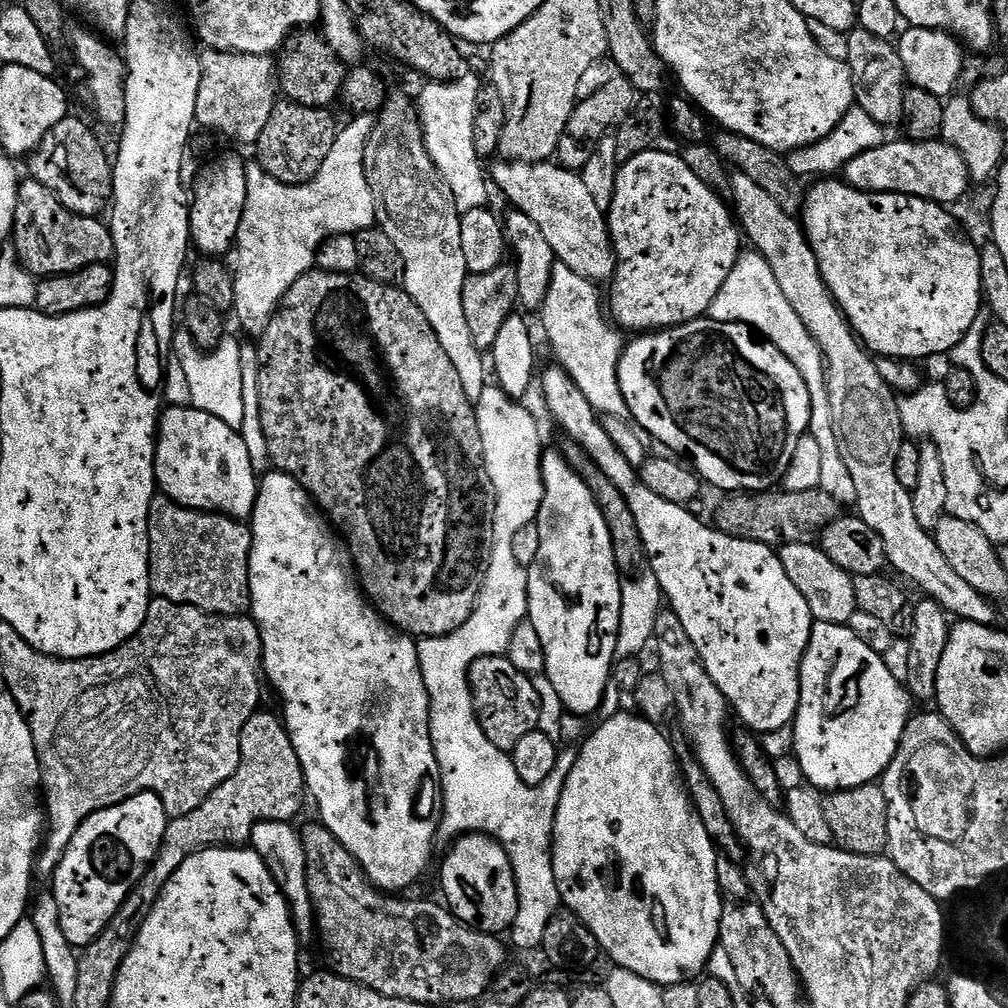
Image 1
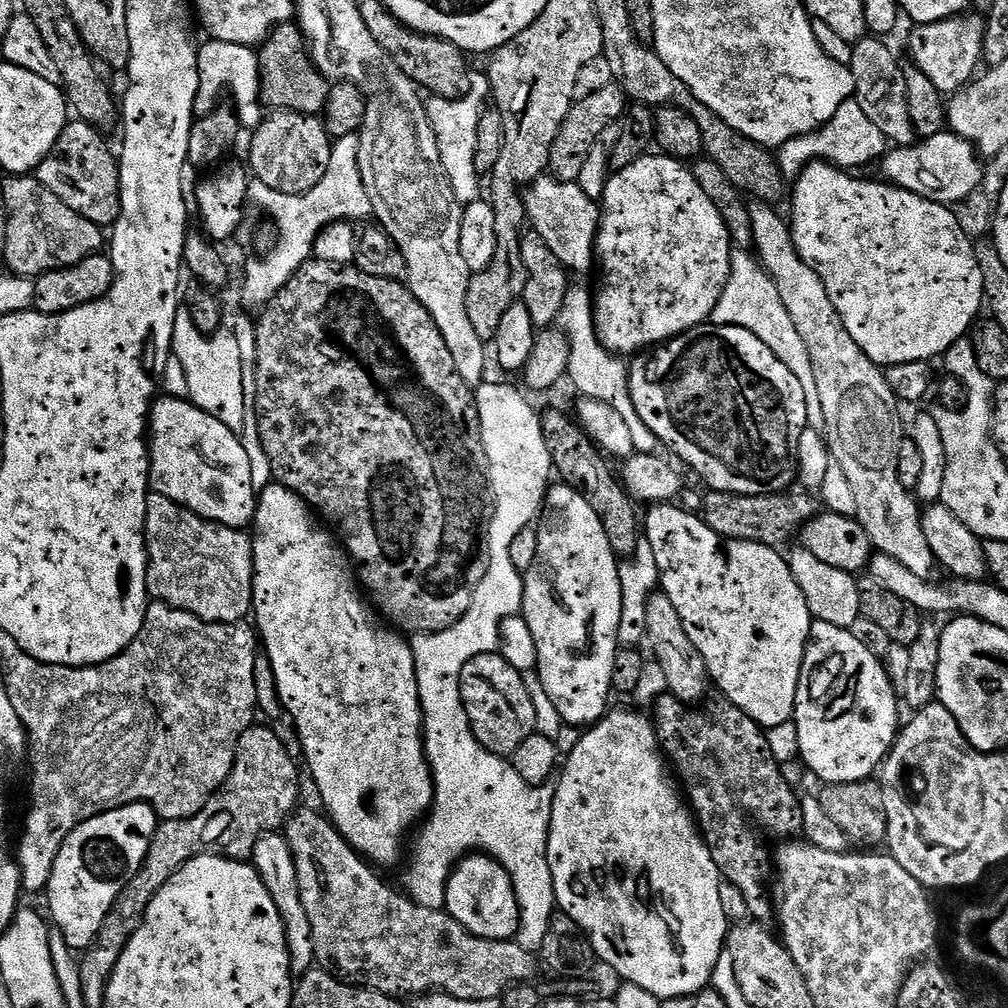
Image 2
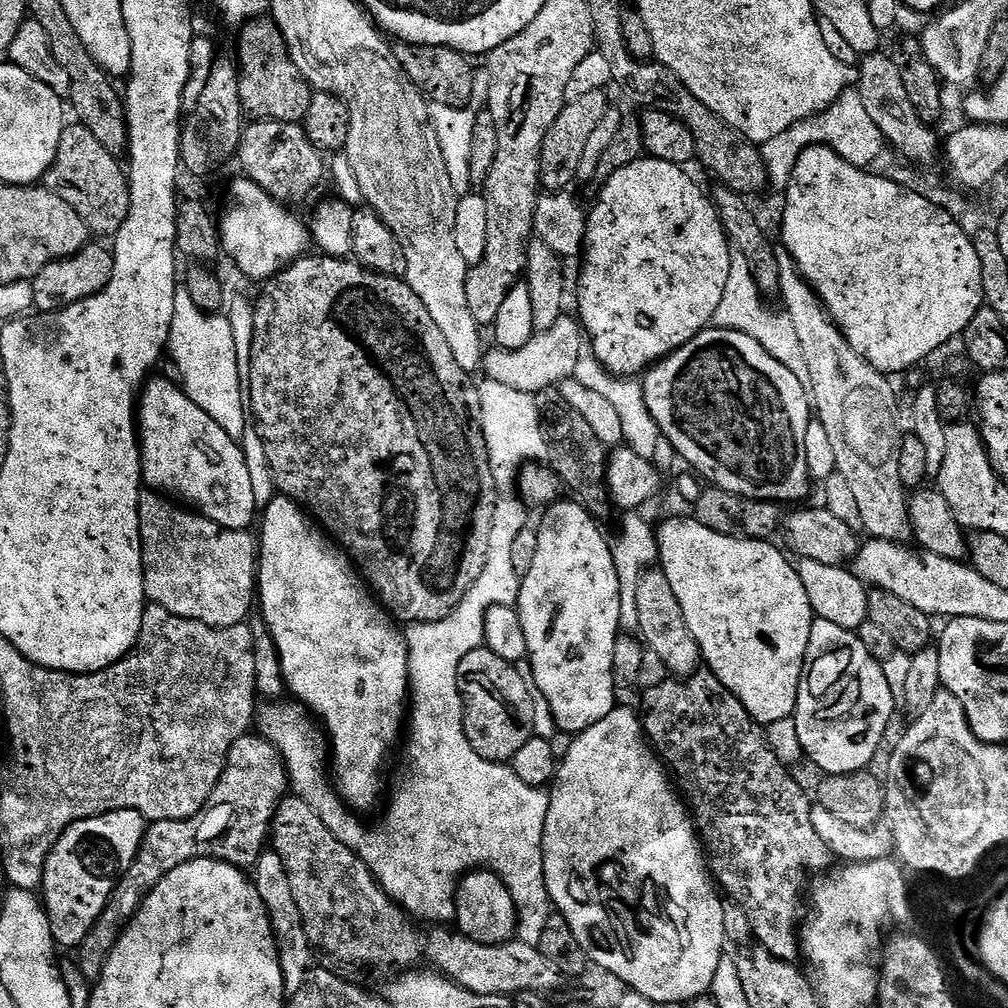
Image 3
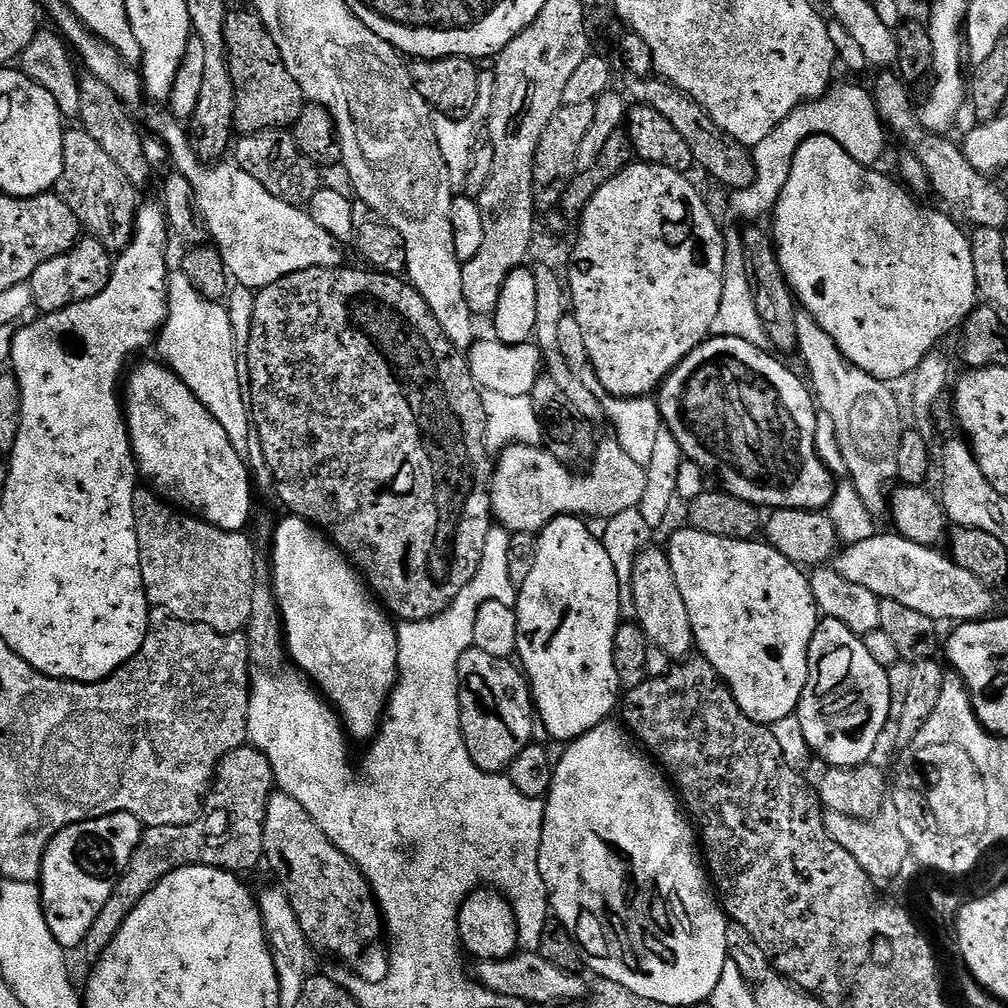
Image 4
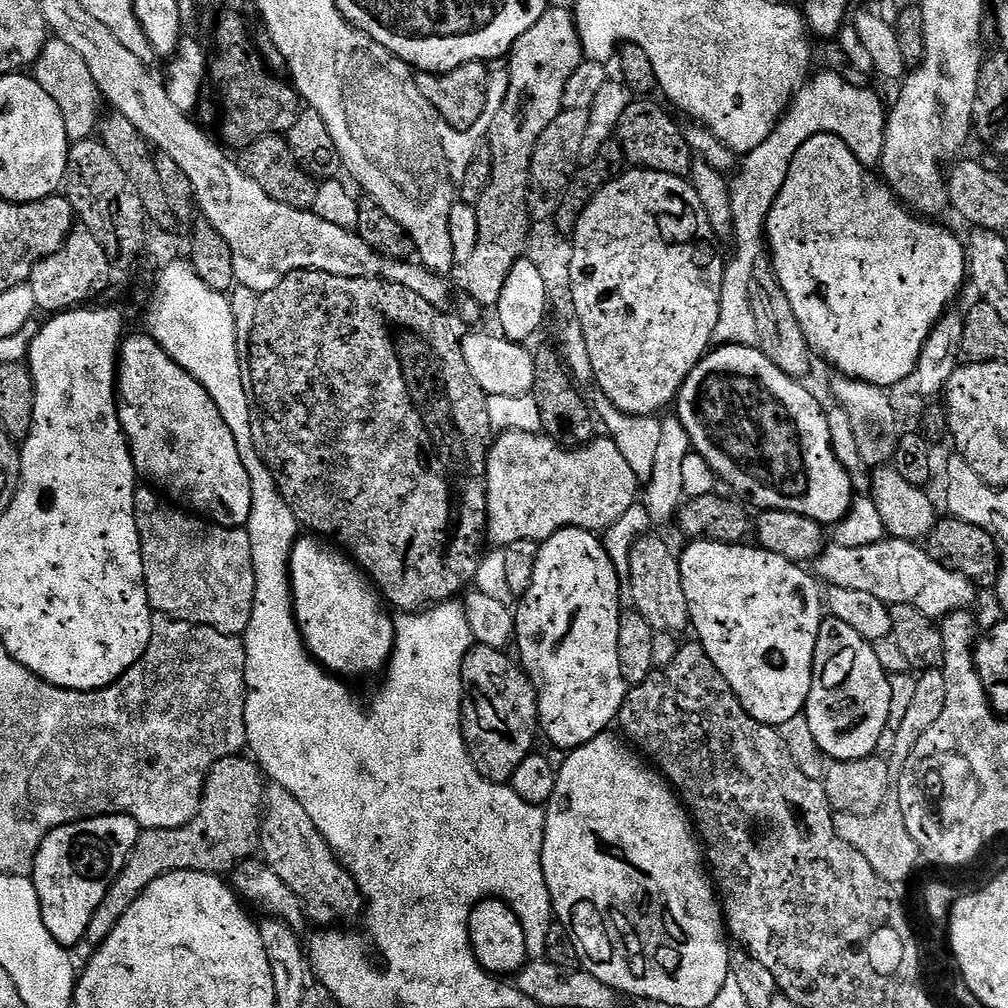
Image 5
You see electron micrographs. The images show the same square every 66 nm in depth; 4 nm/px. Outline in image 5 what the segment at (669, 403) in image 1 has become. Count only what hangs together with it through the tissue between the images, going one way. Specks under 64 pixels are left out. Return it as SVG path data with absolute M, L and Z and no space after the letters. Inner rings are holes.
M721 344L708 351L684 379L684 384L680 391L677 392L674 401L674 415L680 420L686 434L689 436L691 451L704 458L709 464L710 470L716 473L717 477L730 482L733 493L741 501L747 502L753 509L756 507L756 510L767 510L770 508L786 510L790 514L802 514L802 518L810 518L814 522L825 526L835 526L848 515L852 508L854 491L852 492L852 480L848 477L851 475L849 469L841 464L832 449L830 426L828 425L825 409L823 407L820 409L820 404L816 401L815 394L810 389L803 388L804 386L801 381L782 374L782 370L778 370L778 366L774 366L774 362L770 362L770 358L766 358L766 354L762 354L759 347L747 348L737 344Z

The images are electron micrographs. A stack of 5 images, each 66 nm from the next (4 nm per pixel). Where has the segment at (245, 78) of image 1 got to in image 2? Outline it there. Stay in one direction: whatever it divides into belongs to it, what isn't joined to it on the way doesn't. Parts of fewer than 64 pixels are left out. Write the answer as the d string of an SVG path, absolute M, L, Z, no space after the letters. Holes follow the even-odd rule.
M208 38L198 48L198 78L200 79L200 96L220 96L227 90L232 95L231 103L237 119L240 121L241 129L255 130L264 121L266 115L265 105L260 98L260 57L255 47L246 44L235 44L234 42L218 42Z

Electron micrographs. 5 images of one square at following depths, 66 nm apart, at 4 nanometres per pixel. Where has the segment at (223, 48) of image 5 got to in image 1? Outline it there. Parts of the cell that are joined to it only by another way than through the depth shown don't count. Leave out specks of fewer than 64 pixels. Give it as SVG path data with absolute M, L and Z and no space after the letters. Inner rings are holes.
M297 30L284 41L284 46L278 53L278 88L283 95L284 92L288 95L285 97L291 103L310 106L311 108L331 109L332 103L337 103L340 100L346 68L342 61L332 53L323 35L319 31L312 31L316 30Z

